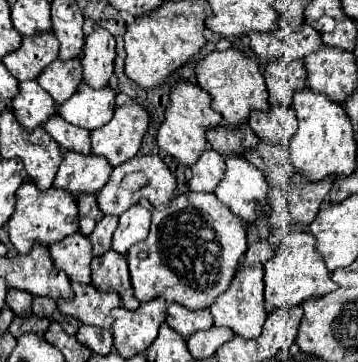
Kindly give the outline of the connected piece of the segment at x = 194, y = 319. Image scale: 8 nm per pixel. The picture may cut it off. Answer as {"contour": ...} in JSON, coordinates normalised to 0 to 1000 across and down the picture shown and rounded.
{"contour":[[[472,837],[466,843],[466,898],[483,903],[489,914],[500,914],[500,925],[522,936],[534,920],[589,903],[595,876],[589,876],[584,854],[550,859],[550,854],[511,848],[500,837]]]}

